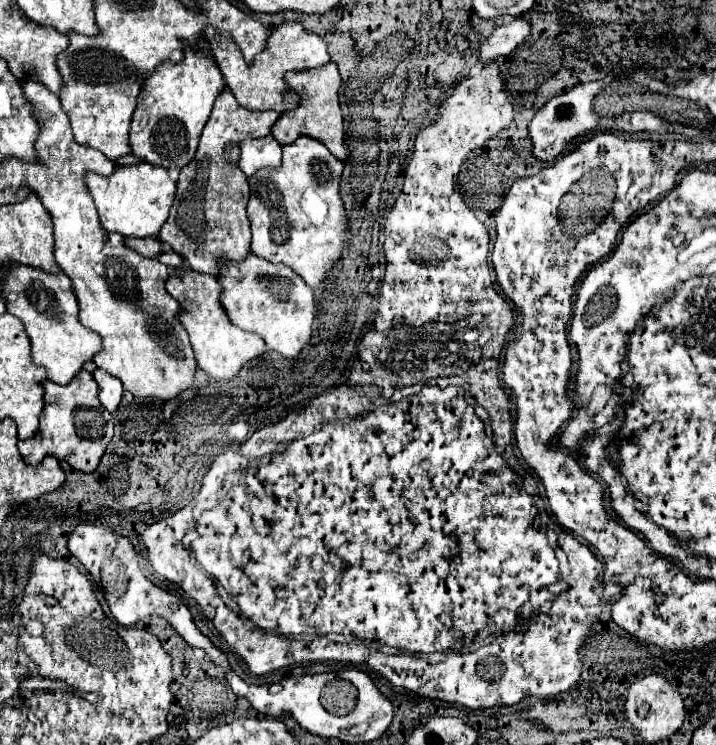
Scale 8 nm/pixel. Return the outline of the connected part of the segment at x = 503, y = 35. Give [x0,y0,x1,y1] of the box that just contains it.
[479,18,531,66]

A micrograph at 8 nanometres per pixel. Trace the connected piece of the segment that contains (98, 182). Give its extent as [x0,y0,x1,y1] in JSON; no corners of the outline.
[87,162,175,236]

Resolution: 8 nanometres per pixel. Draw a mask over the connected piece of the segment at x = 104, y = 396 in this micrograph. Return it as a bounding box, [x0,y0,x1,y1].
[93,368,123,412]

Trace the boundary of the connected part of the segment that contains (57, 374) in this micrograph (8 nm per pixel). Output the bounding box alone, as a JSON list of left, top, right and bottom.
[1,266,101,384]

